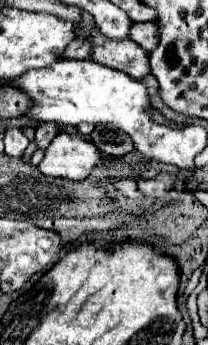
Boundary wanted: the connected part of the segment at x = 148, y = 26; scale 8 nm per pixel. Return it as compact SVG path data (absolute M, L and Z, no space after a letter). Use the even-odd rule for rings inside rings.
M134 23L130 29L130 39L142 45L146 51L154 49L158 45L158 25L152 23Z

